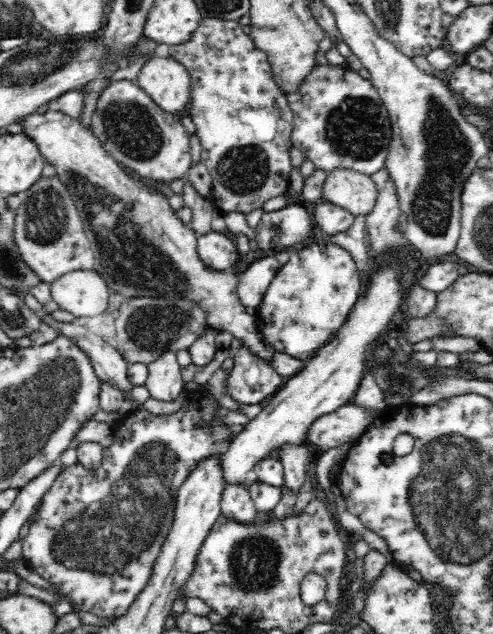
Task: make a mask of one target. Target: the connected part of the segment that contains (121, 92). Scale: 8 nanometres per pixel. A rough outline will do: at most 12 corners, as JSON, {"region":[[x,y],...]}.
{"region":[[129,79],[98,94],[90,129],[138,177],[191,167],[183,114]]}

